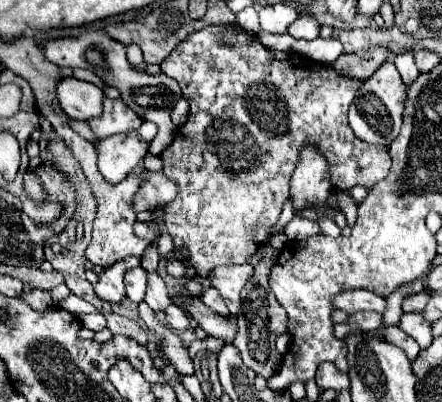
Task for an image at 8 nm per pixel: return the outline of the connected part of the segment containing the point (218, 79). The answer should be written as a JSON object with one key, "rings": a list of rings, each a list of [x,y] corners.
{"rings":[[[240,25],[204,27],[188,35],[162,61],[162,73],[180,83],[190,111],[188,121],[176,131],[174,141],[160,155],[164,161],[162,173],[176,181],[178,197],[156,211],[164,213],[164,229],[174,245],[186,245],[190,249],[188,261],[200,277],[208,277],[218,265],[246,263],[266,243],[288,199],[290,177],[304,145],[320,149],[330,167],[330,183],[340,191],[356,185],[370,189],[390,171],[388,149],[360,141],[348,125],[348,107],[362,85],[360,79],[348,79],[330,65],[318,65],[294,53],[270,51],[256,35],[248,35]]]}

